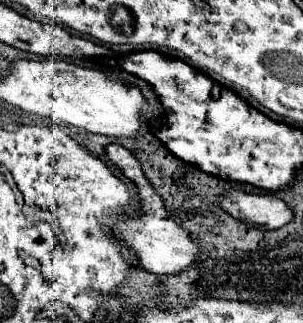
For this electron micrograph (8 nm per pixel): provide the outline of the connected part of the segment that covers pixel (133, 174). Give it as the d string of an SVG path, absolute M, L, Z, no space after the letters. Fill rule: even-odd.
M110 144L106 148L106 154L124 172L124 176L130 178L138 186L140 196L142 196L142 204L140 204L142 216L114 226L116 234L120 234L120 240L124 240L126 244L130 244L136 250L140 264L152 274L178 274L178 272L184 272L186 268L190 268L202 250L200 242L194 240L188 230L184 230L170 218L170 214L164 208L162 198L154 192L154 186L148 182L148 178L142 172L140 162L134 158L134 154L130 150L122 148L120 144Z

